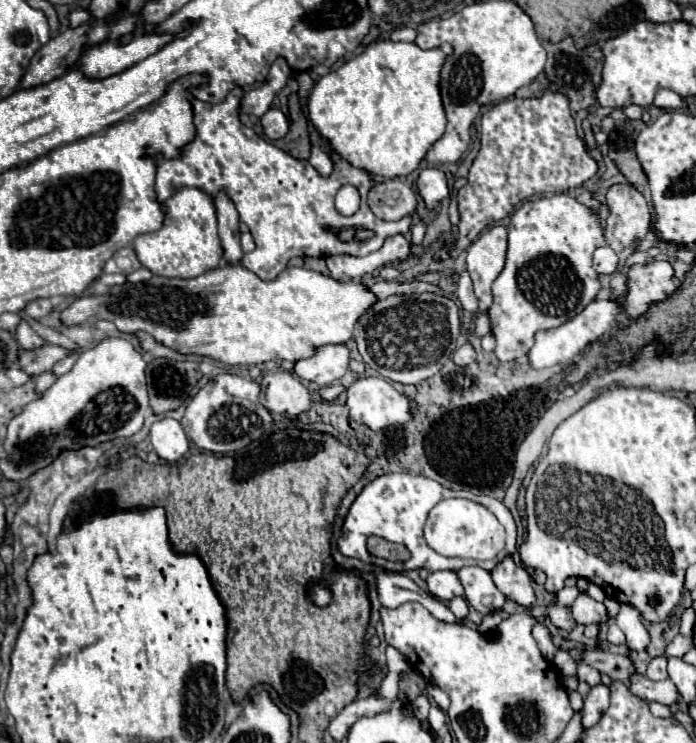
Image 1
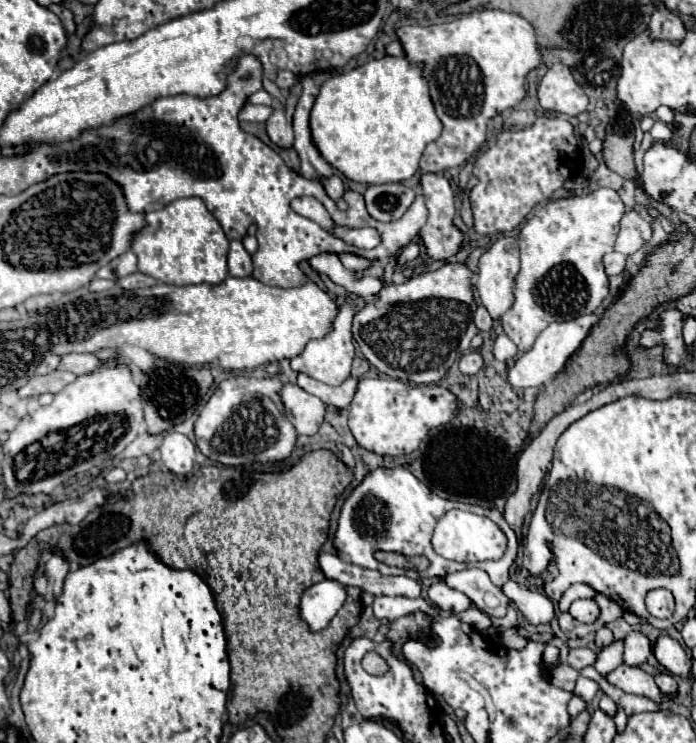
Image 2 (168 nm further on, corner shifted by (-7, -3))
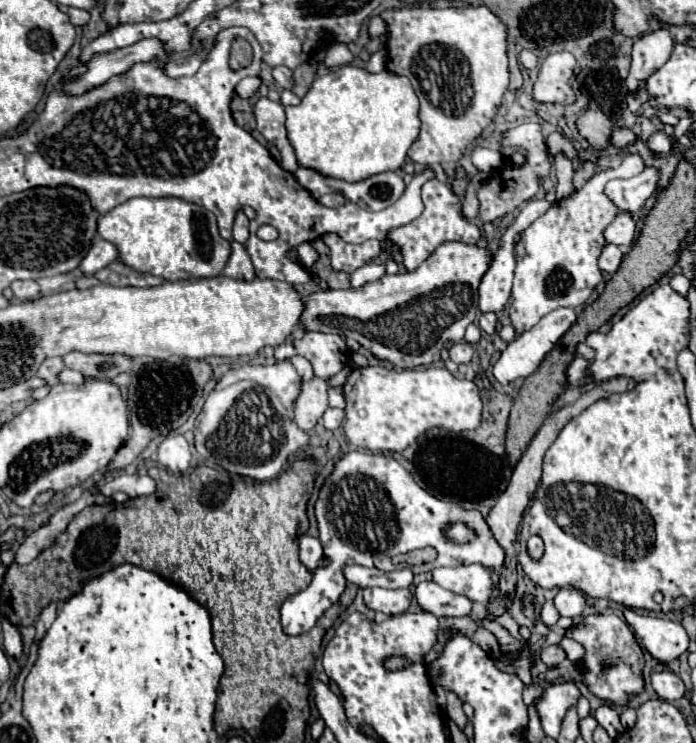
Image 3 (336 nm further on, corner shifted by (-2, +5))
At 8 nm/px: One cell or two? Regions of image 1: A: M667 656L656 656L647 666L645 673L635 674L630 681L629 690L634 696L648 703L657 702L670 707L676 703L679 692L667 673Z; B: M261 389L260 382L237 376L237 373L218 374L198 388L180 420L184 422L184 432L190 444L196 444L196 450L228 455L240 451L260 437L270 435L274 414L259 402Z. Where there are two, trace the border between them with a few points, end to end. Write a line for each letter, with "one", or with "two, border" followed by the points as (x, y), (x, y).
A: two, border (644, 674), (652, 680), (669, 677)
B: one

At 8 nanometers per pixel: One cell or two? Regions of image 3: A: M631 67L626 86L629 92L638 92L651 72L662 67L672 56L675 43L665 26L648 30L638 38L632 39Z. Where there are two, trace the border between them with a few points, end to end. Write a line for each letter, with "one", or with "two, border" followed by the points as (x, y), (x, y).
A: one

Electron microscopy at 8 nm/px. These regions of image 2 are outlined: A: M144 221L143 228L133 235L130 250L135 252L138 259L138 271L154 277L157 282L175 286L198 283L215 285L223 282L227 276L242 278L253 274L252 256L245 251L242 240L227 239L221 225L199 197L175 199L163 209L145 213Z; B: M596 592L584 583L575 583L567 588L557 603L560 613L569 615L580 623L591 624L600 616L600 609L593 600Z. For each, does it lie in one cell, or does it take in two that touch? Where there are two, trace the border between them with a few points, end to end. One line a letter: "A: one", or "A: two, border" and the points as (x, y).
A: two, border (230, 240), (227, 252), (228, 275)
B: two, border (592, 599), (577, 598), (568, 607), (568, 611)

